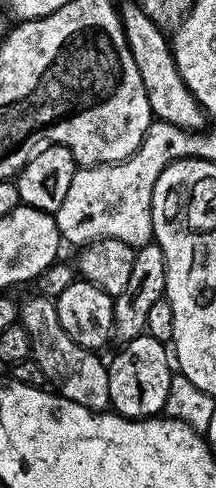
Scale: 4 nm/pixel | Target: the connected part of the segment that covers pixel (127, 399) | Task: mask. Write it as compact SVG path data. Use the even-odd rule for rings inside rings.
M141 335L132 341L121 344L117 348L114 360L109 360L106 372L108 373L108 397L110 407L125 419L149 419L163 414L165 402L169 395L169 385L175 372L172 370L172 355L167 344L156 341L151 335Z

